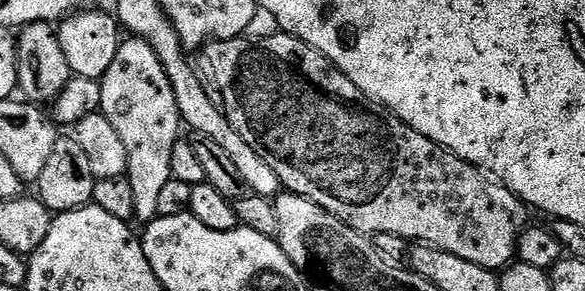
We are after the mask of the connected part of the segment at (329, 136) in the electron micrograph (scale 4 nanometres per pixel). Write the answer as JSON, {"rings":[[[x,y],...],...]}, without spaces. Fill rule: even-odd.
{"rings":[[[281,33],[265,39],[247,37],[218,39],[215,43],[207,44],[202,54],[204,54],[204,63],[208,66],[207,78],[210,83],[212,78],[211,86],[214,91],[216,86],[215,94],[218,96],[218,102],[230,125],[234,125],[234,133],[238,133],[238,137],[242,137],[242,141],[246,141],[246,145],[250,145],[250,149],[254,149],[254,153],[258,153],[258,157],[262,157],[262,161],[266,161],[266,165],[270,165],[270,169],[278,173],[278,181],[285,192],[314,201],[314,205],[326,209],[326,213],[338,217],[350,229],[365,237],[390,233],[394,237],[402,237],[412,245],[442,249],[442,253],[454,253],[454,257],[462,257],[462,261],[474,261],[474,265],[482,265],[482,269],[490,269],[497,273],[503,271],[516,259],[516,242],[529,222],[530,211],[526,204],[495,178],[485,175],[474,165],[462,161],[442,145],[430,141],[430,137],[422,137],[422,133],[418,133],[410,125],[391,115],[381,103],[375,103],[370,97],[366,97],[362,89],[358,89],[358,85],[350,81],[350,77],[343,75],[325,55],[318,53],[310,45],[306,45],[292,35]]]}

